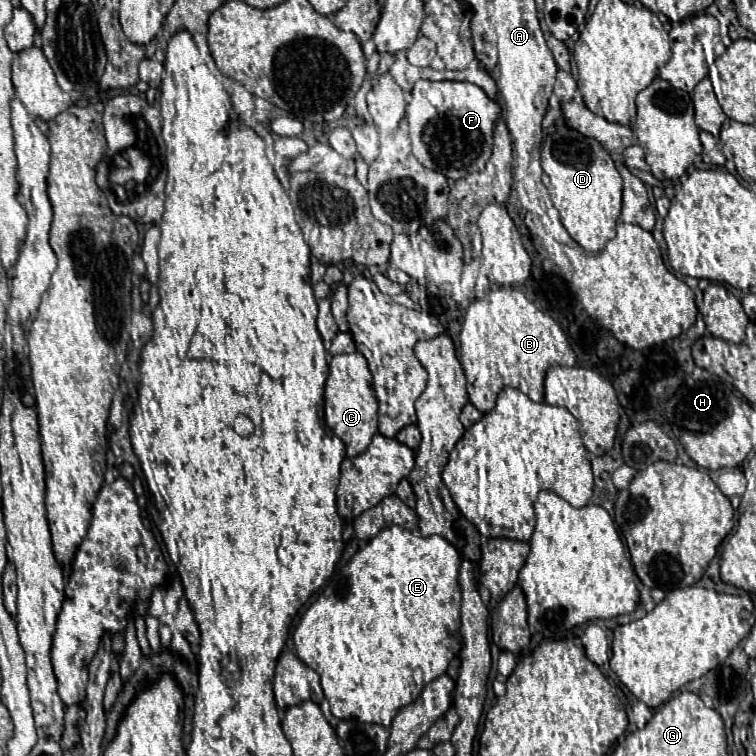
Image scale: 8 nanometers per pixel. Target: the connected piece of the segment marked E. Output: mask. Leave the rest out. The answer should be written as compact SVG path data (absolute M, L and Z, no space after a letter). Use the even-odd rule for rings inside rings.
M390 525L330 577L296 627L294 647L300 661L320 675L324 695L336 719L352 717L360 723L390 727L398 709L412 705L426 683L446 673L454 657L454 649L448 643L462 645L460 563L460 553L444 537L420 537L398 525Z

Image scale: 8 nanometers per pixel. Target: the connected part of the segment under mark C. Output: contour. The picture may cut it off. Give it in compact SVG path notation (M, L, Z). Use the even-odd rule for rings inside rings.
M362 353L334 355L330 361L330 373L326 379L326 403L324 403L326 425L344 441L346 455L356 457L368 449L374 433L378 431L378 401L372 389L372 375Z

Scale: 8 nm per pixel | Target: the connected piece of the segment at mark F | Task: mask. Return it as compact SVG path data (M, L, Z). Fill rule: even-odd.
M420 79L414 85L412 101L406 107L414 157L424 167L444 173L454 181L468 173L482 171L492 151L492 131L500 115L500 105L474 83Z

